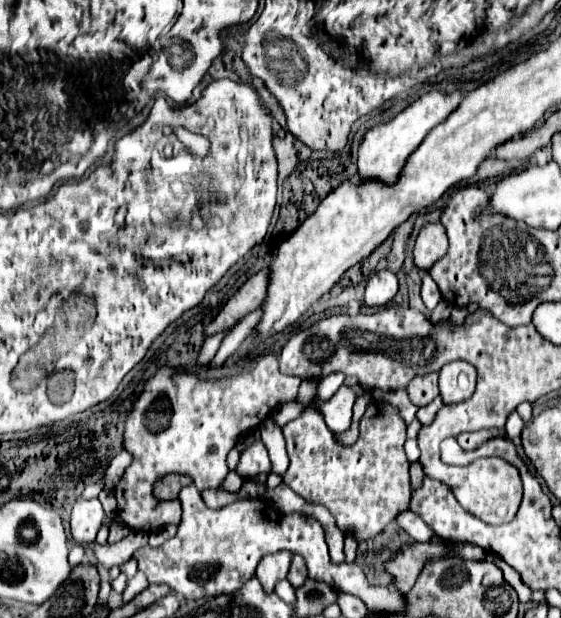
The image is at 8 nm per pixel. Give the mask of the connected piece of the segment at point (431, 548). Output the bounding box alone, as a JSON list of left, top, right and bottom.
[386,541,452,593]

